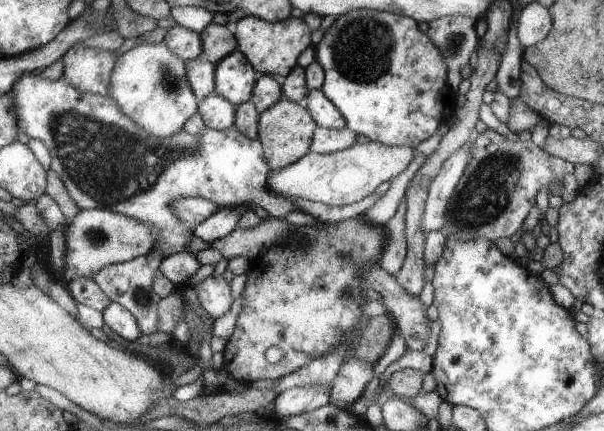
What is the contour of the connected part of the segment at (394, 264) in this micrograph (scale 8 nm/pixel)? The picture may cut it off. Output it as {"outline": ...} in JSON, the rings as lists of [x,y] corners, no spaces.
{"outline":[[[404,197],[400,201],[400,207],[398,207],[394,217],[384,225],[386,231],[389,232],[389,239],[386,242],[385,254],[378,265],[393,276],[402,269],[402,264],[407,256],[405,234],[406,209],[406,199]]]}

